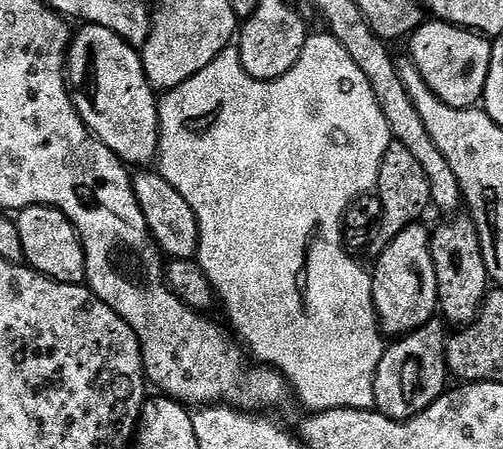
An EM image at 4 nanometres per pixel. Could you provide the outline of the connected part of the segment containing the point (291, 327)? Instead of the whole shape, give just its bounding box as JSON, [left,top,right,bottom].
[157,31,392,413]

